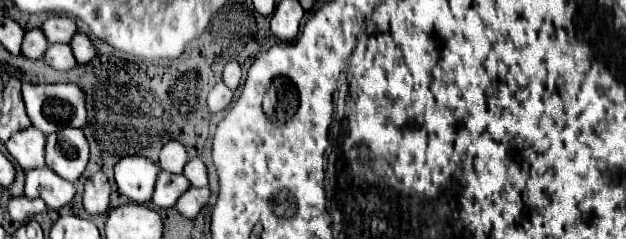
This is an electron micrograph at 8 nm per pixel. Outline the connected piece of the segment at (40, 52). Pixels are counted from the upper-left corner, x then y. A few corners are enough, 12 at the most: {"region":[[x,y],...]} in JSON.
{"region":[[41,28],[25,32],[23,56],[43,58],[49,42]]}

